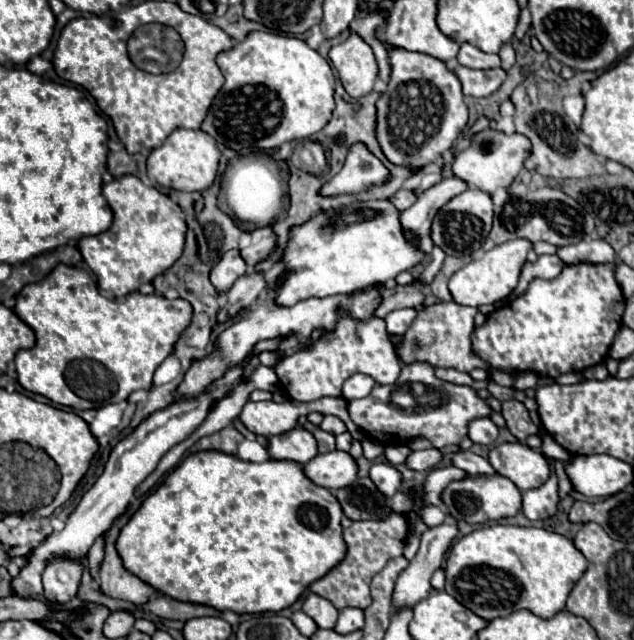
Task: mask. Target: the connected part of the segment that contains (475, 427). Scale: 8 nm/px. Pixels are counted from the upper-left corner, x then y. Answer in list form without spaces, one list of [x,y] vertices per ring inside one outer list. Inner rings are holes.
[[[481,417],[469,423],[469,439],[473,443],[491,445],[497,439],[497,435],[499,435],[499,429],[489,417]]]

